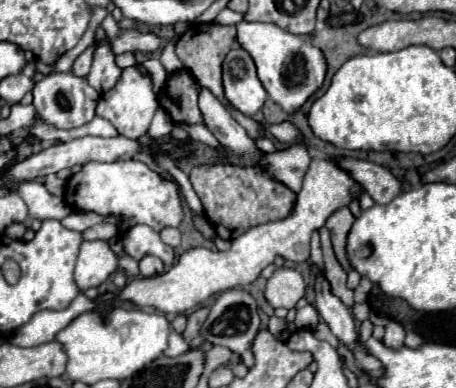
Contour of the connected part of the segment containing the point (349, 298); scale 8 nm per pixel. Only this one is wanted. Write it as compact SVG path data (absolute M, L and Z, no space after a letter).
M320 231L320 243L322 243L322 251L324 251L324 271L326 271L326 279L332 285L332 293L336 297L340 297L340 301L346 307L354 305L354 293L346 287L346 271L340 267L334 251L332 251L332 241L330 241L330 233L328 231Z

